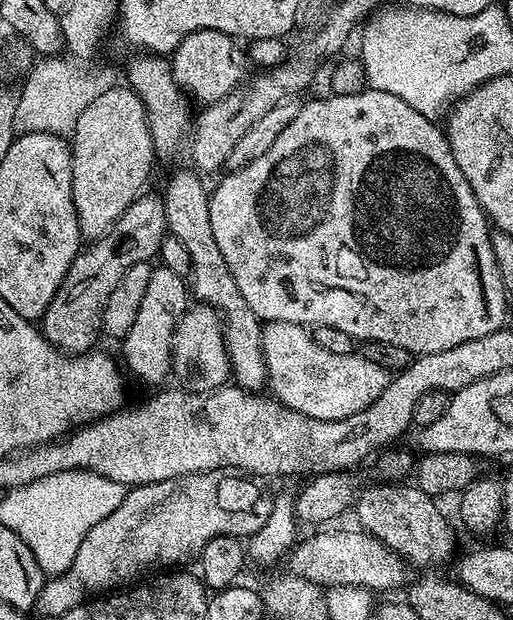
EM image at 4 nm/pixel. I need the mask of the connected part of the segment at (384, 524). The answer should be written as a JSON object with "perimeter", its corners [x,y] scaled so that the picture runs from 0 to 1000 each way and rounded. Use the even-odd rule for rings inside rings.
{"perimeter":[[[803,779],[733,781],[737,782],[725,782],[719,789],[700,790],[690,808],[692,845],[723,866],[752,876],[752,882],[786,898],[797,913],[813,911],[819,918],[834,918],[840,911],[862,910],[879,895],[889,866],[881,861],[879,844],[850,816],[852,803],[830,798]]]}

